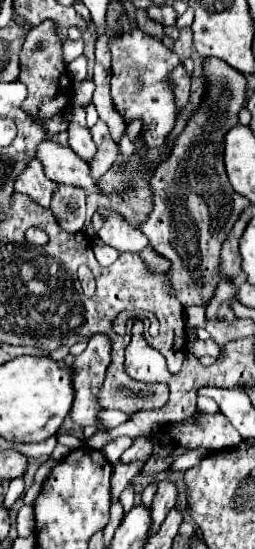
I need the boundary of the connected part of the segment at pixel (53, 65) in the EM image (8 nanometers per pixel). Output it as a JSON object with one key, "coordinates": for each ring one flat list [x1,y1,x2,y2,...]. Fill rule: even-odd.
{"coordinates":[[44,21,38,27,30,27,20,51,20,75,18,81,22,81,28,87,28,99,22,103,22,109,36,119,42,127,46,119,56,115,58,111,66,109,70,103,70,77,66,71,66,63,62,59,62,41,58,41,58,33,54,29,52,21],[36,43,44,43,42,53,38,53]]}

